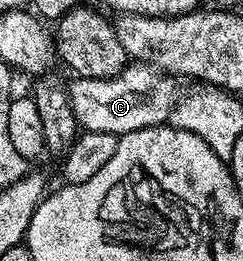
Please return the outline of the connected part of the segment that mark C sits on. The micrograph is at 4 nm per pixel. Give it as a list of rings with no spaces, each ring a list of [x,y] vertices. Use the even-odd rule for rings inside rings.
[[[137,62],[127,63],[120,74],[108,78],[78,76],[68,84],[72,114],[78,119],[79,129],[117,137],[132,130],[156,128],[167,123],[174,111],[176,95],[173,83],[175,81],[167,73]]]

